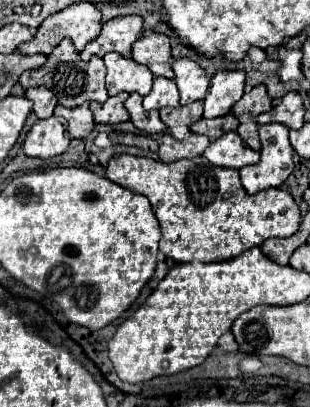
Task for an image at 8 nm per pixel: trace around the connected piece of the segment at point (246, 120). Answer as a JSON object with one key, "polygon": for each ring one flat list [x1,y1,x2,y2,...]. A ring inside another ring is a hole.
{"polygon":[[255,86,251,92,245,92,243,98,231,108,233,116,239,120,239,136,251,150,259,150,259,134,257,134,257,116,261,112,269,112,273,108,271,98,265,86]]}

